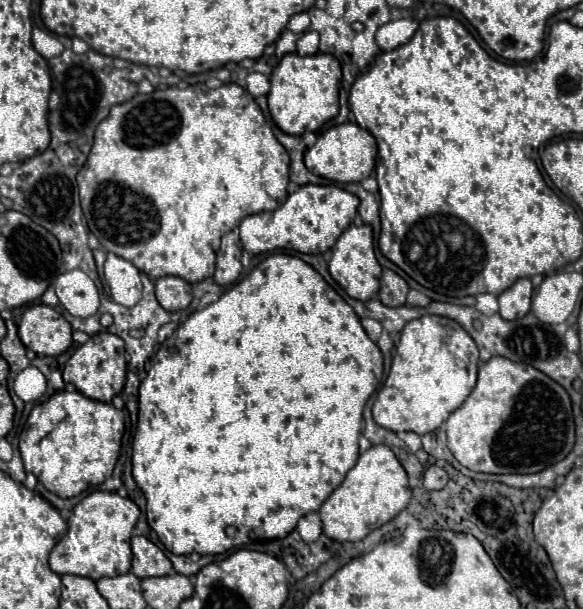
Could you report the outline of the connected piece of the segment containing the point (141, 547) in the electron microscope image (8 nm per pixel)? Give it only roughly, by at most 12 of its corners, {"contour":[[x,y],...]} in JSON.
{"contour":[[132,537],[132,573],[140,579],[172,571],[146,537]]}

